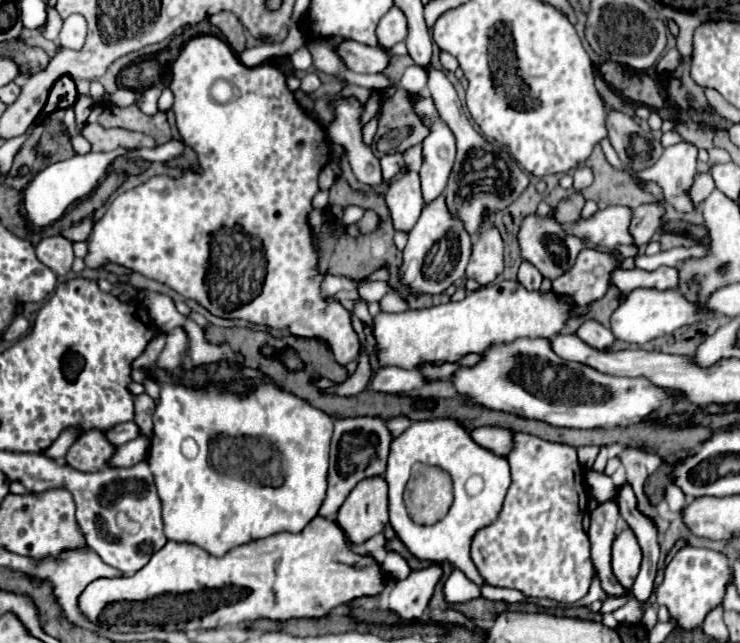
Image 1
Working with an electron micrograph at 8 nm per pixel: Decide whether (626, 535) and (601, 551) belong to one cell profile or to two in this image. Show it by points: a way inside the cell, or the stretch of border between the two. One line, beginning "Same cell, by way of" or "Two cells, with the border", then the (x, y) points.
Two cells, with the border (623, 526), (621, 526), (617, 537), (613, 540), (611, 568), (619, 584), (629, 590)

